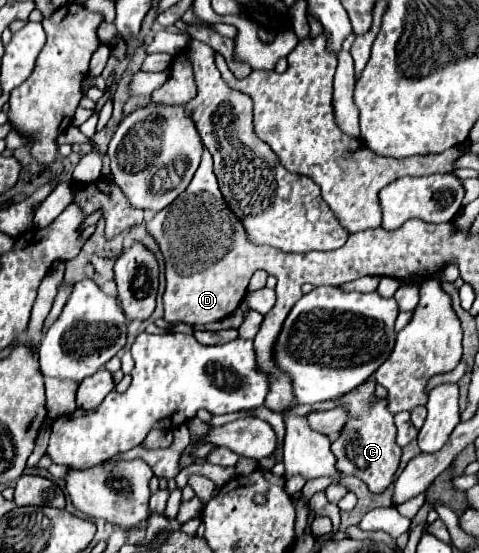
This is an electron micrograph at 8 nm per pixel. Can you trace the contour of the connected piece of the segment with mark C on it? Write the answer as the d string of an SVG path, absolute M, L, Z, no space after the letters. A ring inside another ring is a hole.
M370 377L360 387L338 399L338 403L348 413L348 421L342 427L338 439L332 443L332 451L338 459L340 471L360 477L372 493L382 493L392 483L402 451L396 445L396 425L394 425L394 415L388 409L388 401L376 397L374 389L376 389L376 379Z

